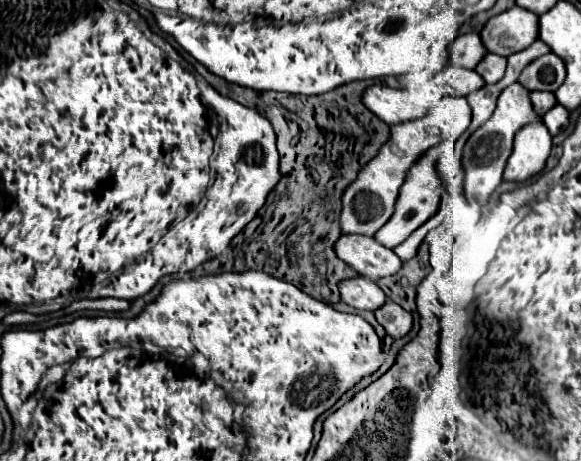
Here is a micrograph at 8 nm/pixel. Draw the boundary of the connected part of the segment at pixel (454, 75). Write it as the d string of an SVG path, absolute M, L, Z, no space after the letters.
M448 65L444 71L440 71L436 75L436 79L440 83L442 83L442 75L446 75L446 79L448 79L448 83L452 87L452 95L458 95L458 97L466 97L472 91L478 91L478 89L482 89L486 85L476 71L460 69L456 65Z

